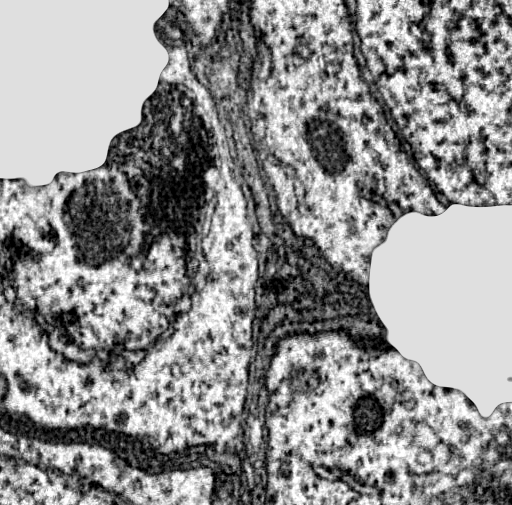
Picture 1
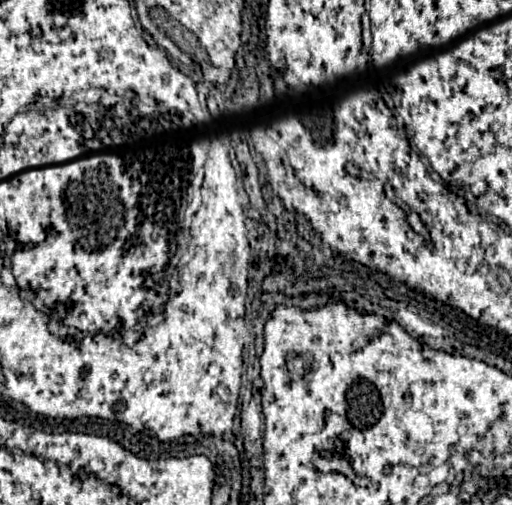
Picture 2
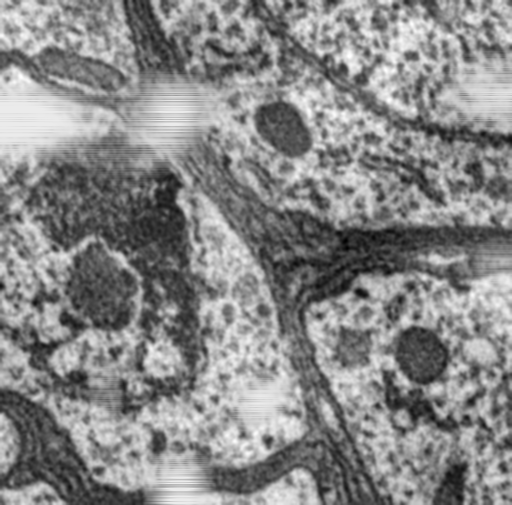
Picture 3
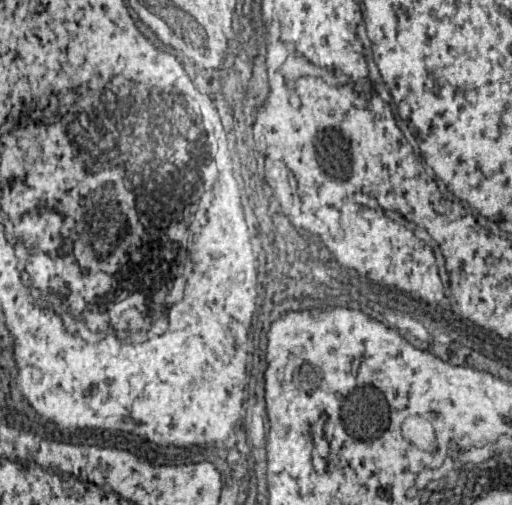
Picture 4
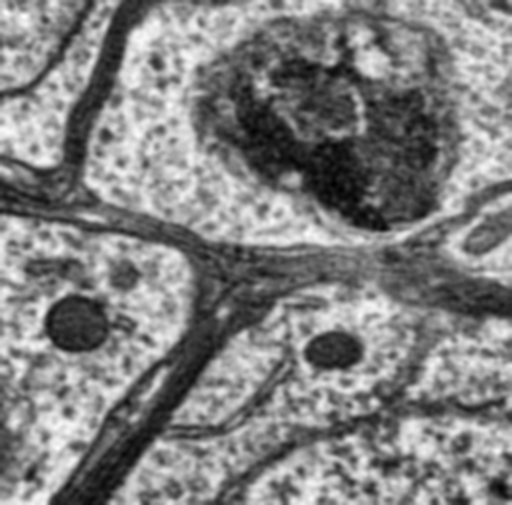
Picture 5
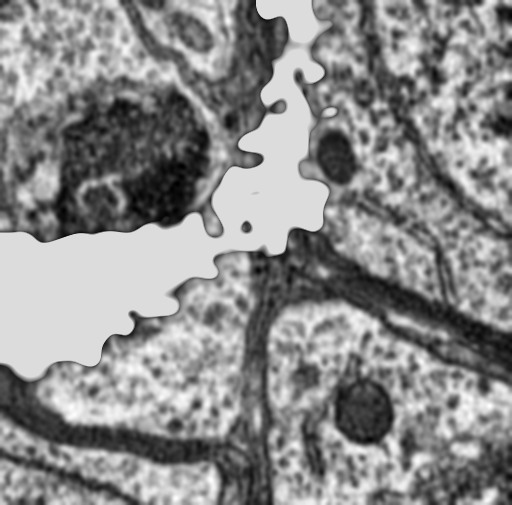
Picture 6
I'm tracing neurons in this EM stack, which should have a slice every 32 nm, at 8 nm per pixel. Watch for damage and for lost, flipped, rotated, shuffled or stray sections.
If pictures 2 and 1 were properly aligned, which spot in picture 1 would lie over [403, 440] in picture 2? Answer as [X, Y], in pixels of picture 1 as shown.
[406, 448]

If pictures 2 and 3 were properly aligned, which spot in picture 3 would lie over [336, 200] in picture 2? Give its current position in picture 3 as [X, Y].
[325, 189]

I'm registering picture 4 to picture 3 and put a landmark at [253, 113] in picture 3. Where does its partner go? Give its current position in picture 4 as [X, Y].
[310, 124]

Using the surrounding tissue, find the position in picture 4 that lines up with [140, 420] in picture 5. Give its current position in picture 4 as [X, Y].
[445, 330]

